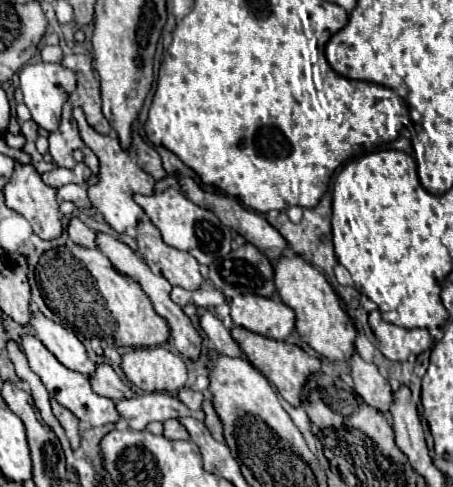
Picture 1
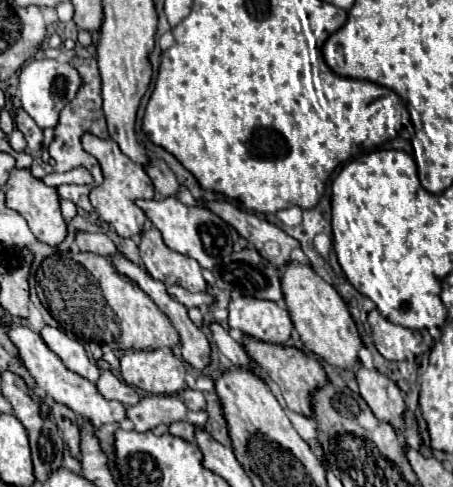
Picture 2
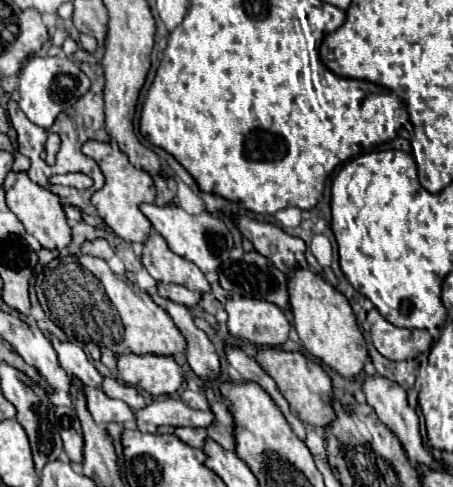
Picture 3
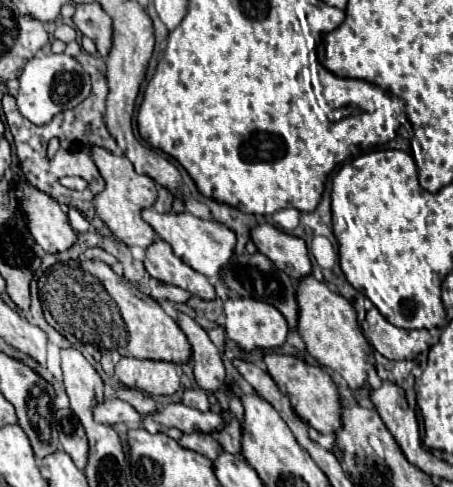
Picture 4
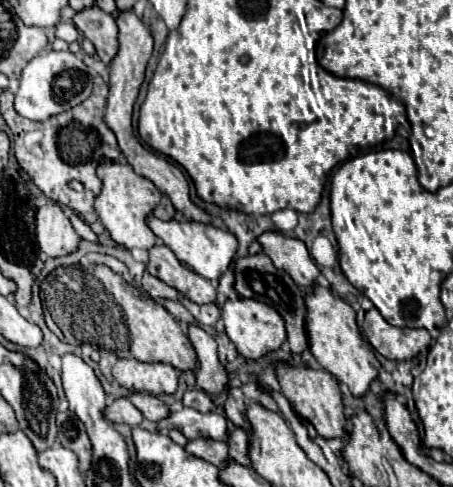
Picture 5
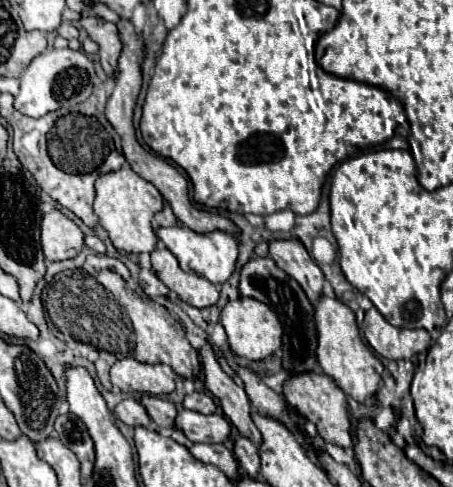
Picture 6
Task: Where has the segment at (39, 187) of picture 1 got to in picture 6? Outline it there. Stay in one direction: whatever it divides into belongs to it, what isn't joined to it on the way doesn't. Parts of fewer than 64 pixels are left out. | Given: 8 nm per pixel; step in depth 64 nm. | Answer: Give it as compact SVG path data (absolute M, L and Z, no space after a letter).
M52 210L42 218L42 250L50 262L70 260L84 248L84 232L60 210Z

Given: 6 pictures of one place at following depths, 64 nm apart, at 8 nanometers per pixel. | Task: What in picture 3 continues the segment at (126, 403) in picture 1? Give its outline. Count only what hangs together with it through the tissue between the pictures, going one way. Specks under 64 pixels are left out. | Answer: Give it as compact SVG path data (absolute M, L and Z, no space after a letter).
M166 398L166 400L152 400L146 408L134 412L138 430L154 434L158 426L190 426L190 428L208 428L214 420L214 414L210 410L194 410L188 408L178 398Z

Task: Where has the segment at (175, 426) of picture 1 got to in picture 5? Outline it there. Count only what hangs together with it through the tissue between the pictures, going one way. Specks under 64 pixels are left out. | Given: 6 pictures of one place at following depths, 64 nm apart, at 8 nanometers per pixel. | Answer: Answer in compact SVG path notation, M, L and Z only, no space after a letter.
M196 438L186 444L186 450L190 454L194 454L196 458L202 458L218 468L224 468L224 464L228 464L226 442L218 442L218 440L210 440L210 438Z

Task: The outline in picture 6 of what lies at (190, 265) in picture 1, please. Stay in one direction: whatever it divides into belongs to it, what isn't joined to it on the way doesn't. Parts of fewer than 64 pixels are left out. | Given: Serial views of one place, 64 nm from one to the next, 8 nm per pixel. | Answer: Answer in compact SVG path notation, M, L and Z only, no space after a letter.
M156 248L152 252L152 270L182 302L190 306L208 308L218 302L218 288L198 274L184 272L178 266L176 256L166 248Z

